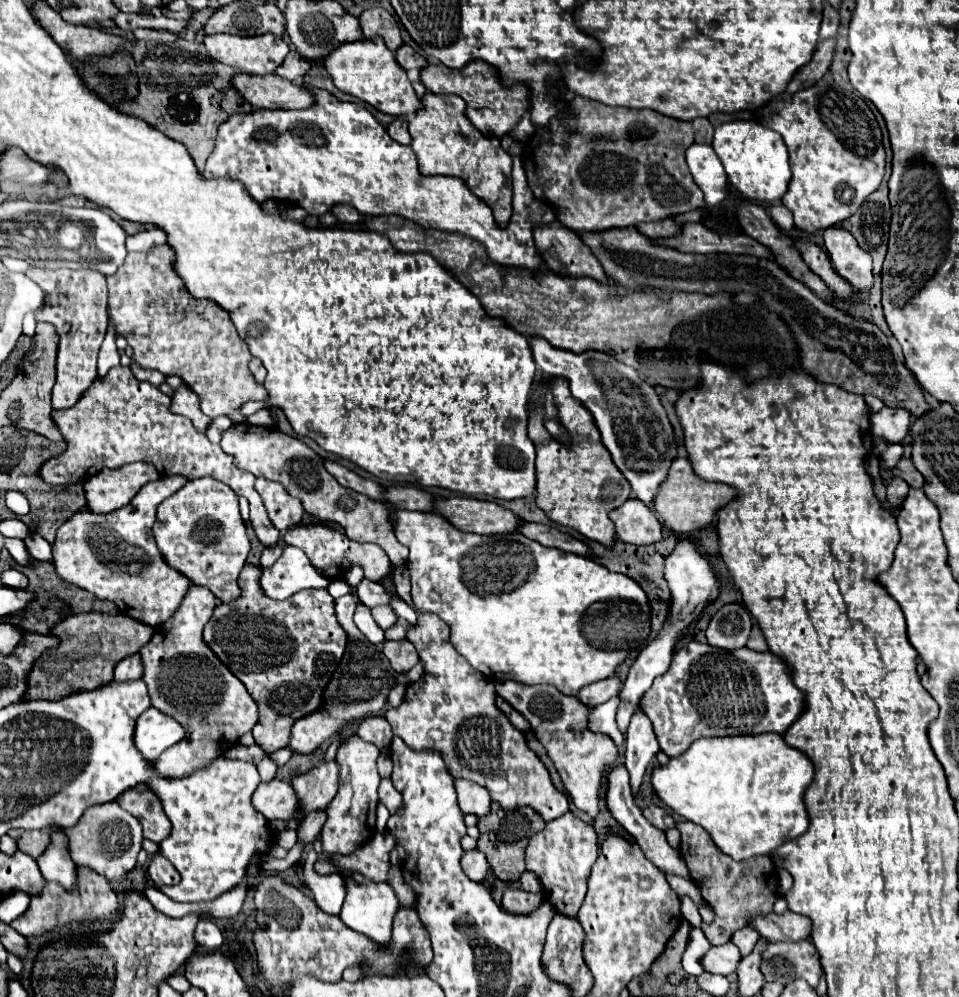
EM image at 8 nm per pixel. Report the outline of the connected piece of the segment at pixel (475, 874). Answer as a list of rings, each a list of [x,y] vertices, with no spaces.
[[[470,850],[470,852],[464,852],[462,858],[460,858],[460,864],[462,864],[462,870],[466,872],[466,876],[470,880],[484,880],[484,876],[488,874],[488,862],[484,860],[484,854],[480,850]]]

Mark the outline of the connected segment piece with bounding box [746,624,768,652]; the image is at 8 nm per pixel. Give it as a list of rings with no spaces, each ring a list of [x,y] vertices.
[[[754,624],[754,626],[752,626],[750,640],[748,640],[748,644],[746,644],[746,646],[748,646],[748,648],[752,648],[752,650],[756,650],[756,652],[766,652],[766,650],[768,650],[766,640],[764,640],[764,636],[762,636],[762,632],[760,632],[760,626],[758,626],[758,624]]]

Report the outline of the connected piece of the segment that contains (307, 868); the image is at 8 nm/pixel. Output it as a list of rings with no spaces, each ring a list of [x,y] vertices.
[[[312,844],[306,846],[303,852],[304,876],[310,886],[310,894],[320,910],[326,914],[339,915],[345,895],[346,888],[342,877],[338,874],[318,876],[312,870],[312,862],[315,862],[317,854]]]

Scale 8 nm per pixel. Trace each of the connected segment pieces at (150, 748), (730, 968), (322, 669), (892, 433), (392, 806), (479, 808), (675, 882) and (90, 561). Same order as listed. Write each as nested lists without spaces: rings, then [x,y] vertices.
[[[148,708],[136,722],[134,742],[146,760],[156,760],[166,748],[184,738],[188,738],[188,730],[156,708]]]
[[[732,942],[722,946],[712,946],[702,958],[700,964],[710,974],[722,974],[730,976],[736,972],[736,964],[742,960],[740,952],[736,952],[736,946]]]
[[[246,564],[238,576],[238,586],[242,590],[240,598],[220,604],[214,608],[212,618],[204,628],[204,642],[206,646],[228,666],[228,670],[244,682],[248,692],[258,704],[260,720],[252,728],[256,744],[262,750],[276,752],[288,746],[292,724],[308,712],[316,712],[322,706],[326,684],[330,682],[334,670],[340,664],[340,658],[346,648],[346,632],[340,628],[336,614],[334,614],[334,598],[326,590],[304,590],[296,596],[290,596],[284,602],[268,600],[260,592],[260,566]]]
[[[882,408],[870,418],[870,428],[874,436],[884,438],[888,444],[898,444],[906,438],[910,428],[910,416],[902,408]]]
[[[390,780],[380,782],[378,794],[380,794],[380,802],[390,810],[390,814],[396,814],[402,808],[402,794],[392,786]]]
[[[456,778],[454,784],[456,784],[456,794],[458,794],[458,806],[464,814],[476,814],[478,818],[488,814],[490,794],[486,788],[462,778]]]
[[[665,872],[666,879],[671,888],[678,896],[687,895],[692,898],[693,902],[699,907],[705,902],[701,896],[700,888],[693,881],[684,879],[671,873]]]
[[[160,476],[144,485],[132,504],[108,514],[88,510],[76,512],[72,520],[60,526],[54,550],[54,566],[62,580],[78,584],[100,600],[110,600],[118,610],[148,626],[160,626],[176,612],[190,582],[172,566],[168,566],[154,542],[152,522],[162,500],[178,492],[186,484],[184,476]]]

